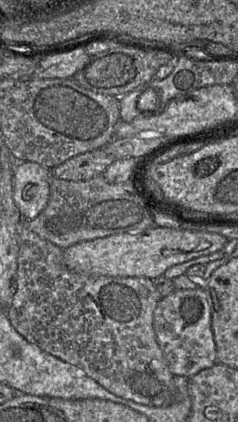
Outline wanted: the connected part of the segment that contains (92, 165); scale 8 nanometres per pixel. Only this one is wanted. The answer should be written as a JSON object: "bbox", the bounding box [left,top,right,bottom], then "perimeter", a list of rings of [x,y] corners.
{"bbox":[50,148,115,181],"perimeter":[[[100,148],[76,155],[50,171],[52,176],[58,179],[84,181],[103,174],[115,160],[115,157]]]}

